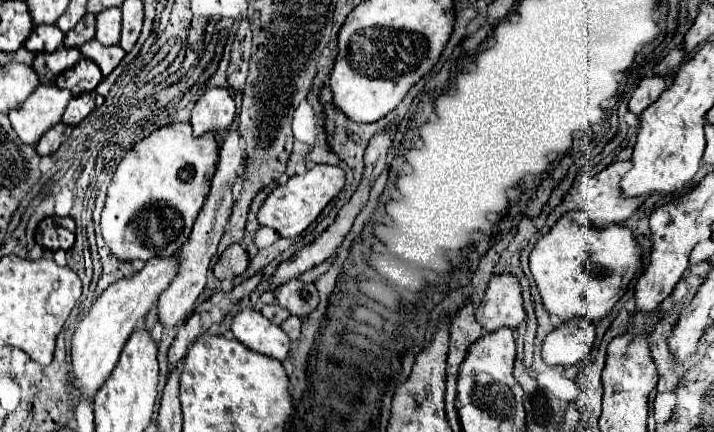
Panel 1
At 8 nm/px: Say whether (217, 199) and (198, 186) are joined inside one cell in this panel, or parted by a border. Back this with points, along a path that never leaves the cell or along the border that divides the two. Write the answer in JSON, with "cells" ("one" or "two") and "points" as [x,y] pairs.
{"cells":"two","points":[[176,255],[179,249],[188,241],[204,200],[210,193],[211,181],[216,171],[216,164],[218,163],[220,140]]}

